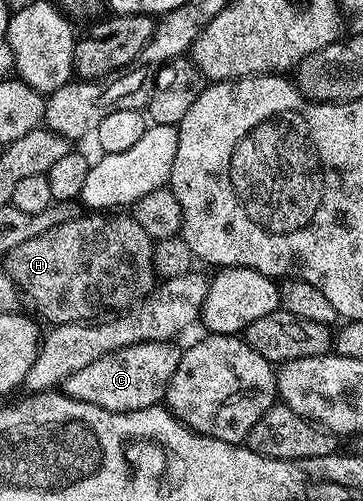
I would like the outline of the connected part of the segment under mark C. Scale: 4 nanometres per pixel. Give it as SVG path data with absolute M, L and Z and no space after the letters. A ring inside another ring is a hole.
M156 341L150 345L135 345L132 349L122 349L120 353L109 353L79 371L74 377L68 377L63 391L83 403L91 403L95 407L103 407L116 413L161 405L171 383L171 375L175 375L175 367L179 367L182 350L176 349L175 346L173 341Z

